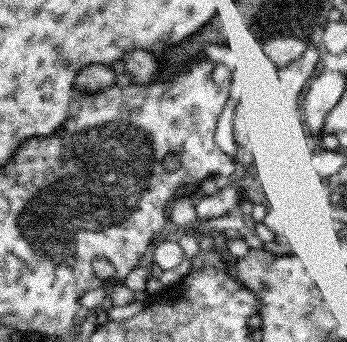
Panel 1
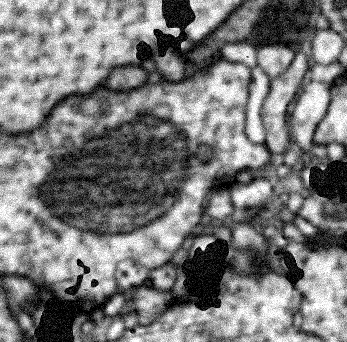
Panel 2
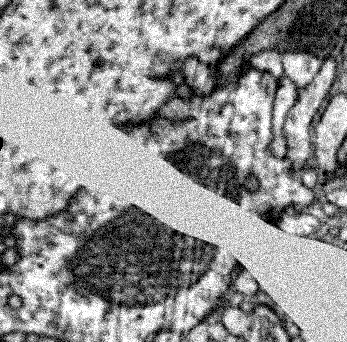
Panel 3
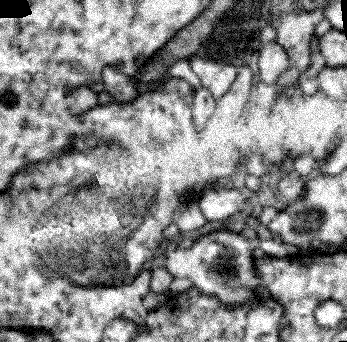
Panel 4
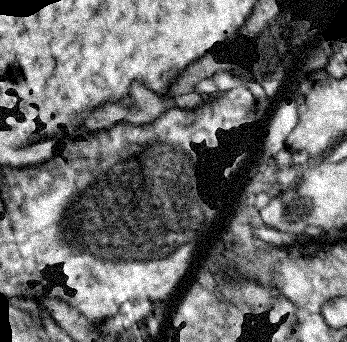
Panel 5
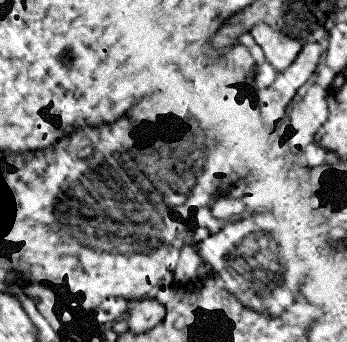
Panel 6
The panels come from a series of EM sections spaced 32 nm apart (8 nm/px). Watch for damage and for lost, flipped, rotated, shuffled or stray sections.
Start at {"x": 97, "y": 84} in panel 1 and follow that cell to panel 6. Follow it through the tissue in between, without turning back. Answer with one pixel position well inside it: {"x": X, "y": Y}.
{"x": 153, "y": 108}

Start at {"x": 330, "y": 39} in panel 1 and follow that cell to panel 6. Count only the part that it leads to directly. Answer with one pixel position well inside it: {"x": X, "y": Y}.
{"x": 343, "y": 39}

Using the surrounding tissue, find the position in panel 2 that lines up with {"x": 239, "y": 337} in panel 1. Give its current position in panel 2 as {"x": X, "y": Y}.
{"x": 282, "y": 327}

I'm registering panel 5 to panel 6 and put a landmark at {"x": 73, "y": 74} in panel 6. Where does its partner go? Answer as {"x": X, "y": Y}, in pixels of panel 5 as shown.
{"x": 24, "y": 90}

